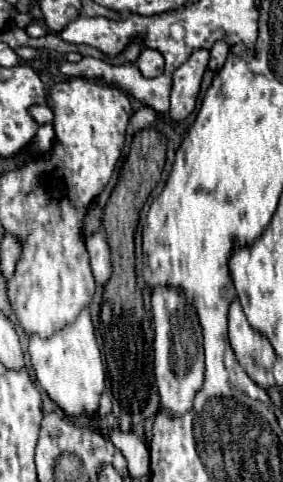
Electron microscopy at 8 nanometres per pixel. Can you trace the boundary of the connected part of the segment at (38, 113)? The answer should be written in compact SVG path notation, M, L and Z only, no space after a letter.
M32 105L28 109L30 117L38 123L38 125L46 125L46 123L52 123L52 109L48 105Z

